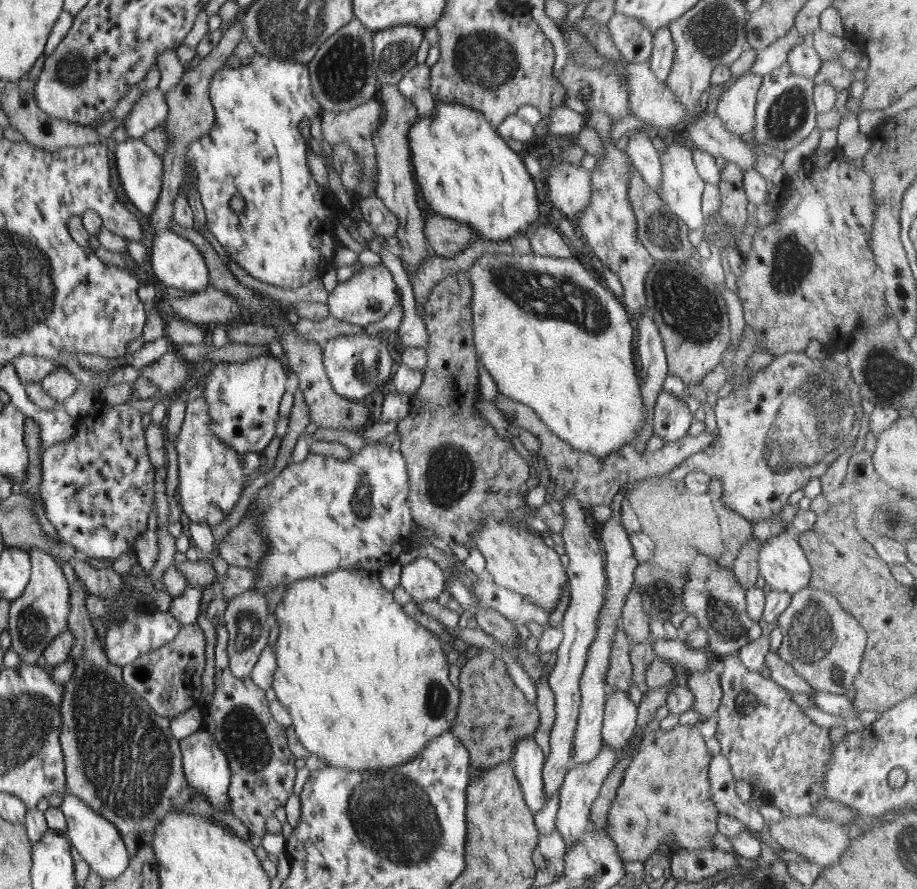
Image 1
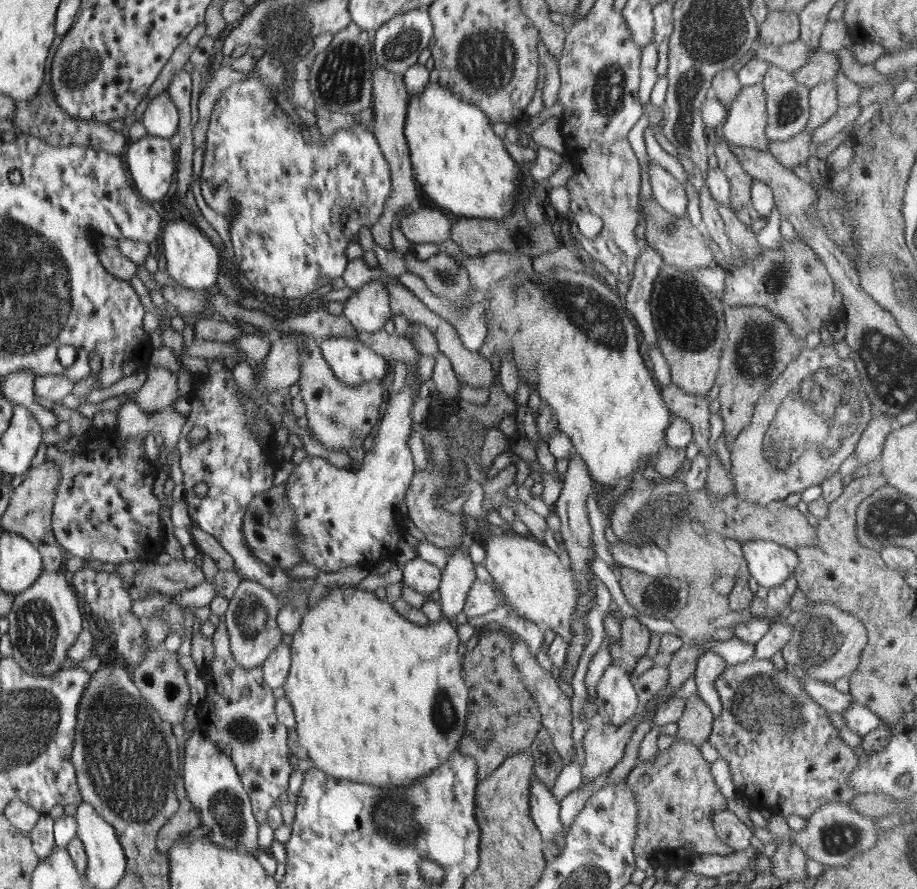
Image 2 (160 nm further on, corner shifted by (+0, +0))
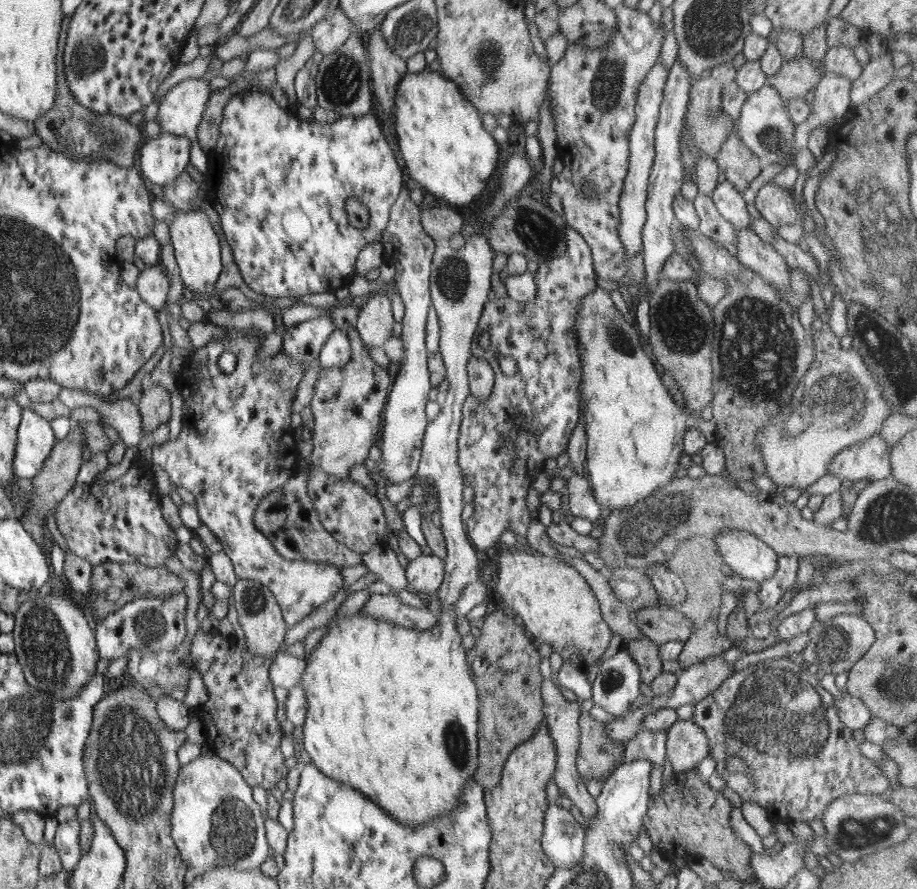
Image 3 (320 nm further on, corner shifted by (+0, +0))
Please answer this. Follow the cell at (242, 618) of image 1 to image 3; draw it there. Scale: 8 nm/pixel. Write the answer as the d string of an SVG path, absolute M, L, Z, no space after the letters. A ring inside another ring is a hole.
M239 579L232 588L232 594L238 623L244 631L249 648L246 651L263 657L276 656L282 646L287 627L274 593L257 580Z

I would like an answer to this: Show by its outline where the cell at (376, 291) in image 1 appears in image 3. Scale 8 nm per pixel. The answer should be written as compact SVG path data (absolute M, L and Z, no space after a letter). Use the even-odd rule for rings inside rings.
M374 293L361 307L355 327L366 346L382 347L393 336L395 321L390 302L385 294Z

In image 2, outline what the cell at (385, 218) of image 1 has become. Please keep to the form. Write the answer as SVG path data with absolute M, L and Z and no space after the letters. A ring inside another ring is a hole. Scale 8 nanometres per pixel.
M418 210L400 219L400 230L411 244L438 244L451 238L452 222L438 210Z

